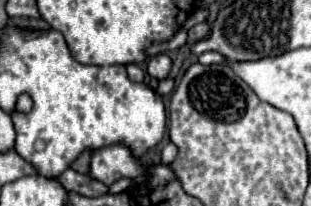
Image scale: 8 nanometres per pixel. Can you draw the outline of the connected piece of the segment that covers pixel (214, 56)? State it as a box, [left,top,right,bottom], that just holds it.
[198,51,226,65]

